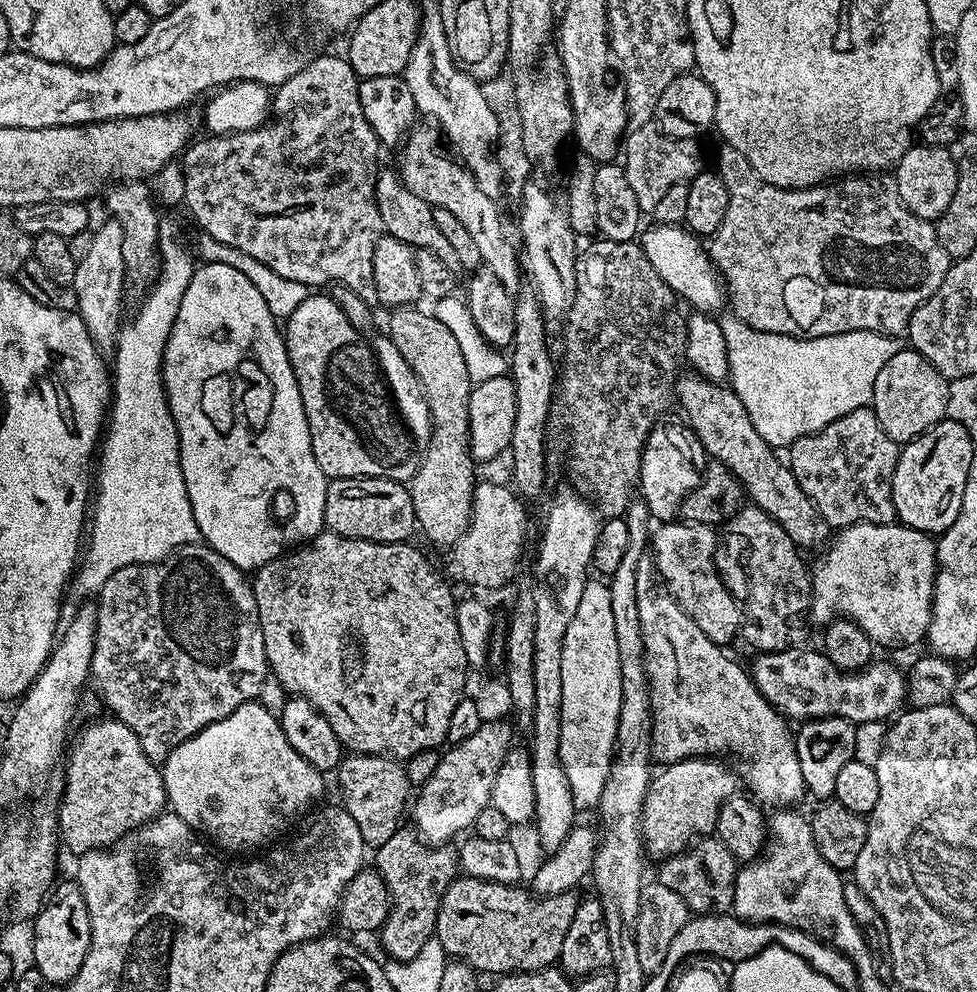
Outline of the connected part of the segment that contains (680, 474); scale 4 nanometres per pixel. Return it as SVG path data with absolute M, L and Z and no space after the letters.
M667 419L653 424L644 443L644 453L638 469L639 495L646 502L649 517L656 522L672 522L677 519L680 503L700 485L702 475L701 465L696 465L698 448L689 429L681 421L680 425L676 420Z

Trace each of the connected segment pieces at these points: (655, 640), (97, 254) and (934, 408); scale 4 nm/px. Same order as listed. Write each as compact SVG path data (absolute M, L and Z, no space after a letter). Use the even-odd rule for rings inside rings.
M643 558L638 562L637 589L638 589L638 622L642 622L642 642L644 643L644 665L646 666L646 674L648 675L648 693L652 699L652 755L661 765L667 766L675 762L675 760L688 760L692 756L702 756L705 758L716 758L721 754L719 752L733 752L740 760L745 760L743 779L746 781L747 791L751 793L757 801L763 802L765 805L776 804L772 806L796 806L800 799L805 799L806 789L804 787L804 778L802 776L802 762L798 760L798 750L796 749L796 737L793 729L788 729L789 721L785 719L781 713L769 704L761 692L756 689L756 684L752 681L749 669L744 668L736 660L731 660L727 656L725 649L721 645L715 644L710 638L706 638L706 634L698 626L698 622L694 622L694 618L690 618L690 614L686 614L686 610L682 610L682 606L673 596L669 596L668 589L664 587L664 582L660 578L660 571L656 568L655 560L651 558Z
M119 226L100 228L93 231L89 250L76 262L74 282L70 292L76 295L75 311L79 312L90 338L101 353L108 354L116 347L116 337L120 335L120 303L124 300L124 231Z
M908 346L901 347L886 362L886 366L878 370L878 378L874 378L870 407L888 436L895 437L896 428L900 432L919 433L922 426L931 425L937 418L945 415L944 407L950 400L950 390L936 390L936 382L945 380L936 378L937 374L938 370L934 370L934 366L930 366L930 362L922 358L922 354L913 352Z

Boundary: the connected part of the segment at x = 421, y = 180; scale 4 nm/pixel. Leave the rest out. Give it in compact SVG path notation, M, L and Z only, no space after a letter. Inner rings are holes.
M413 127L399 149L400 179L411 192L418 194L418 198L422 198L433 208L450 210L454 218L459 218L462 226L466 226L466 231L474 238L474 242L478 242L478 254L483 265L490 269L494 278L498 278L498 282L502 282L502 286L506 286L509 295L513 298L519 297L522 292L522 268L518 261L518 248L508 241L508 236L504 233L504 224L500 221L499 210L496 209L497 201L478 186L469 168L464 167L459 159L453 158L443 143L440 145L436 141L435 131L432 133L430 129L420 127Z

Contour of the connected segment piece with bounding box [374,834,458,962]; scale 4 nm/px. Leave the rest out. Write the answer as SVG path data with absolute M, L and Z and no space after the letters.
M398 834L392 836L375 856L375 871L380 873L390 897L388 916L378 930L380 944L392 955L393 961L403 962L414 958L414 954L418 954L421 946L433 935L442 894L446 894L452 881L457 879L458 862L446 862L444 858L436 860L432 858L431 850L414 854L398 842Z

